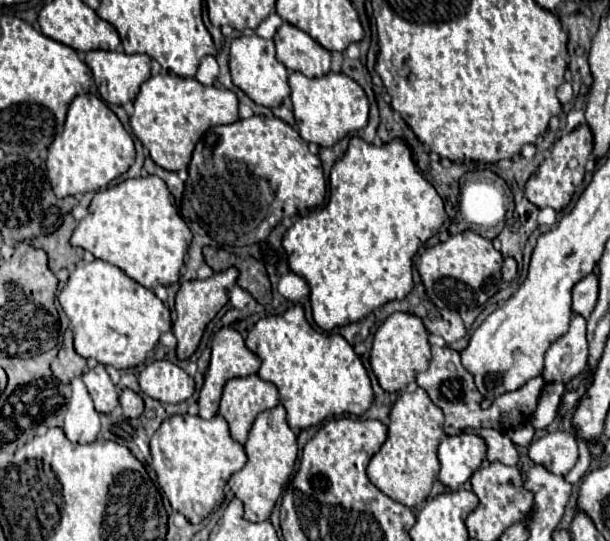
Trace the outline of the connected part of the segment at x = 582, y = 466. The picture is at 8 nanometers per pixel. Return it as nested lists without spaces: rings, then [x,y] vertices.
[[[577,439],[579,458],[575,466],[570,470],[570,472],[565,476],[566,480],[571,484],[576,484],[581,480],[589,470],[592,457],[588,451],[587,445],[584,440]]]

